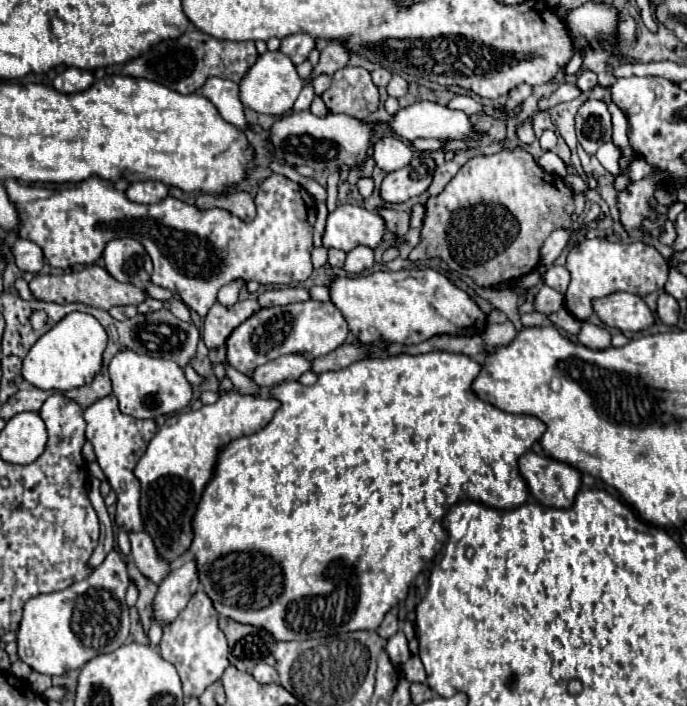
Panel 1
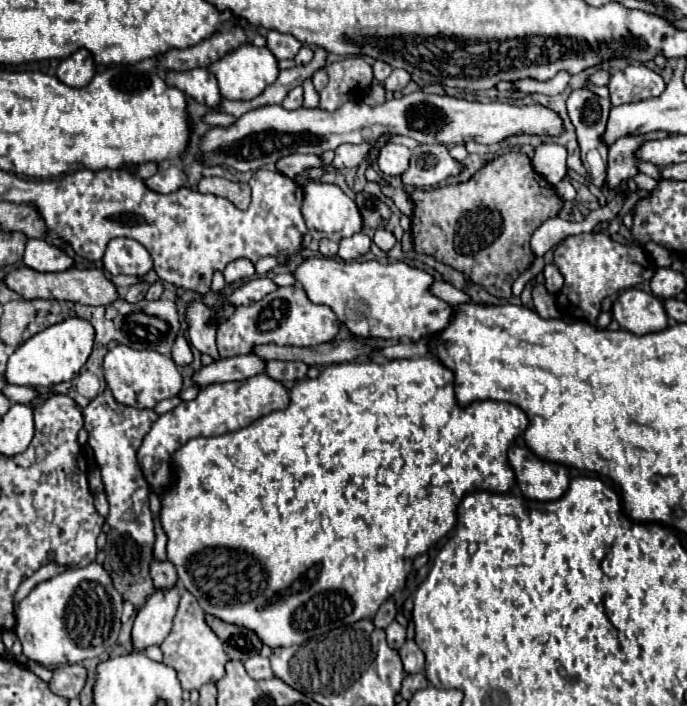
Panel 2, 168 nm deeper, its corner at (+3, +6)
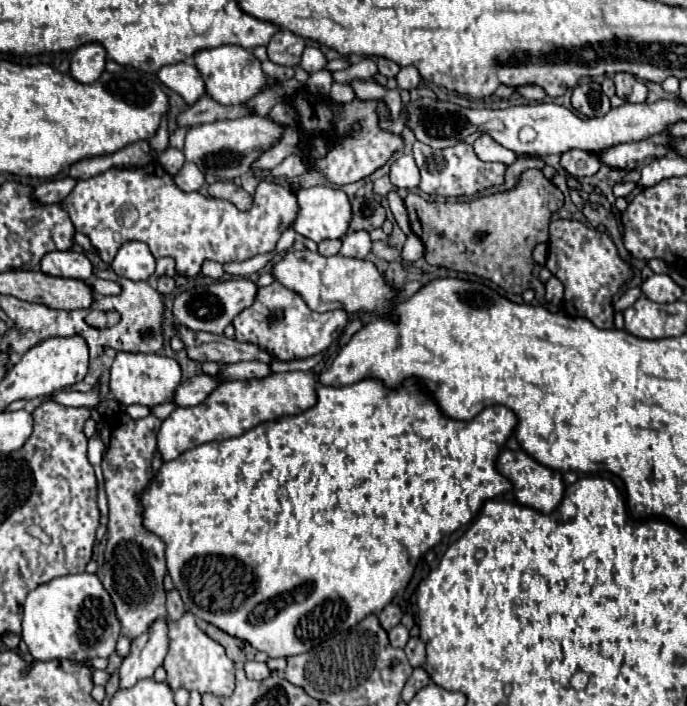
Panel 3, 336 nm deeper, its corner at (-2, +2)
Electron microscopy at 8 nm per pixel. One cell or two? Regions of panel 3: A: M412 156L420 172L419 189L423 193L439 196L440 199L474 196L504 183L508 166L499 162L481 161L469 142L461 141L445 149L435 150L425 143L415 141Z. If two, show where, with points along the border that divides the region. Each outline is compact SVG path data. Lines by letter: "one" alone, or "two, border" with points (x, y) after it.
A: one

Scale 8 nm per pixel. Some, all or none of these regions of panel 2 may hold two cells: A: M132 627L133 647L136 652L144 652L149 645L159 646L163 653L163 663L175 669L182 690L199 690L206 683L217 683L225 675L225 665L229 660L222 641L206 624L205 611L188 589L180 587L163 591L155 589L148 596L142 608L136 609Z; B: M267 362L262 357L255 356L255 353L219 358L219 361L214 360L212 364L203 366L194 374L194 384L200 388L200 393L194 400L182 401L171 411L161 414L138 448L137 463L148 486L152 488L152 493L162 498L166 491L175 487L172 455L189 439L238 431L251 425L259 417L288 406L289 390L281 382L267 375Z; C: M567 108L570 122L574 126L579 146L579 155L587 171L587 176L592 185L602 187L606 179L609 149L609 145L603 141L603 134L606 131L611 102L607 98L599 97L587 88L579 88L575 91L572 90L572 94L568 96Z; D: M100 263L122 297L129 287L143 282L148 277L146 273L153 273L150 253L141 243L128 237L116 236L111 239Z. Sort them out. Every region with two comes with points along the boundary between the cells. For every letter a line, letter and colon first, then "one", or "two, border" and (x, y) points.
A: two, border (180, 587), (178, 605), (173, 616), (171, 628), (159, 645)
B: two, border (266, 374), (262, 372), (244, 380), (214, 382), (200, 388)
C: one
D: two, border (111, 276), (122, 273), (138, 276), (143, 279)

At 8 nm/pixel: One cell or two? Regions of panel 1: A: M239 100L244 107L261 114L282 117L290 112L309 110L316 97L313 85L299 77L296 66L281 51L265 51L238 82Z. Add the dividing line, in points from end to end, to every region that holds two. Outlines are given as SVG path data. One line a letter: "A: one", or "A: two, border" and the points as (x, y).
A: two, border (305, 81), (292, 104), (292, 111)

